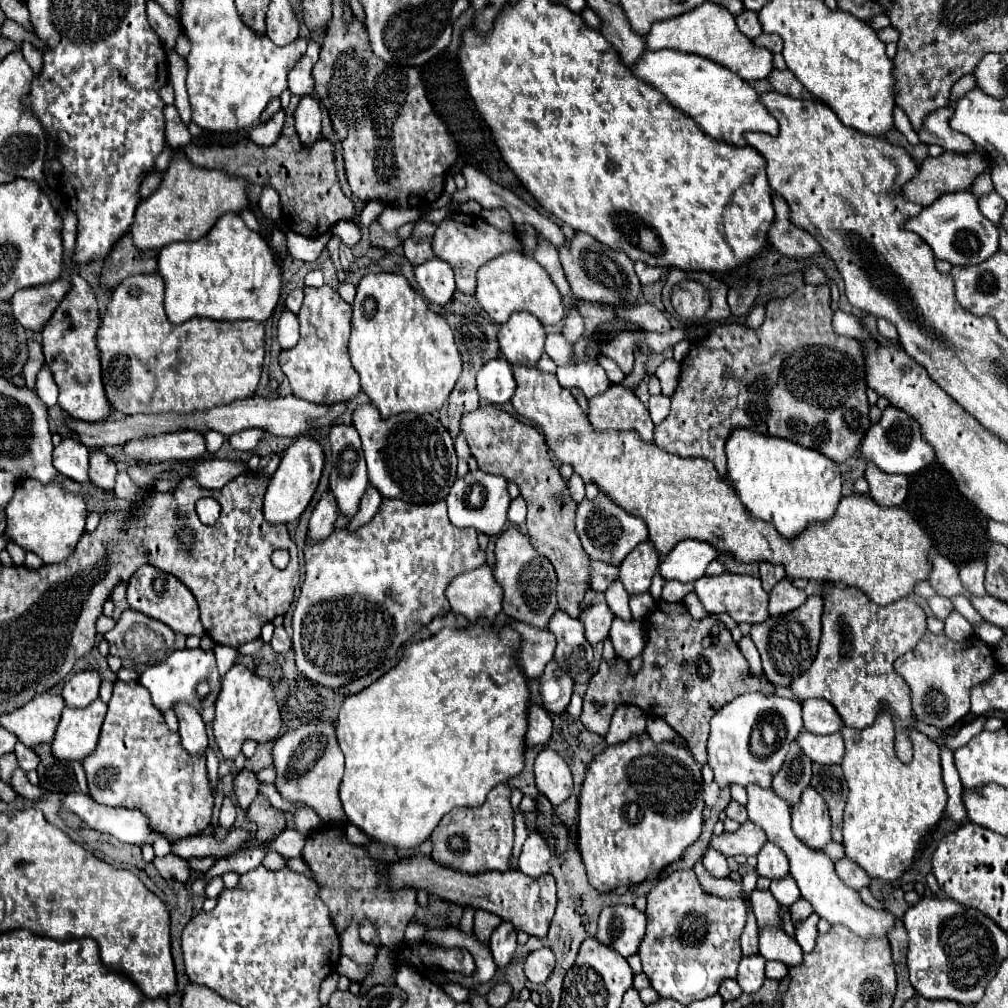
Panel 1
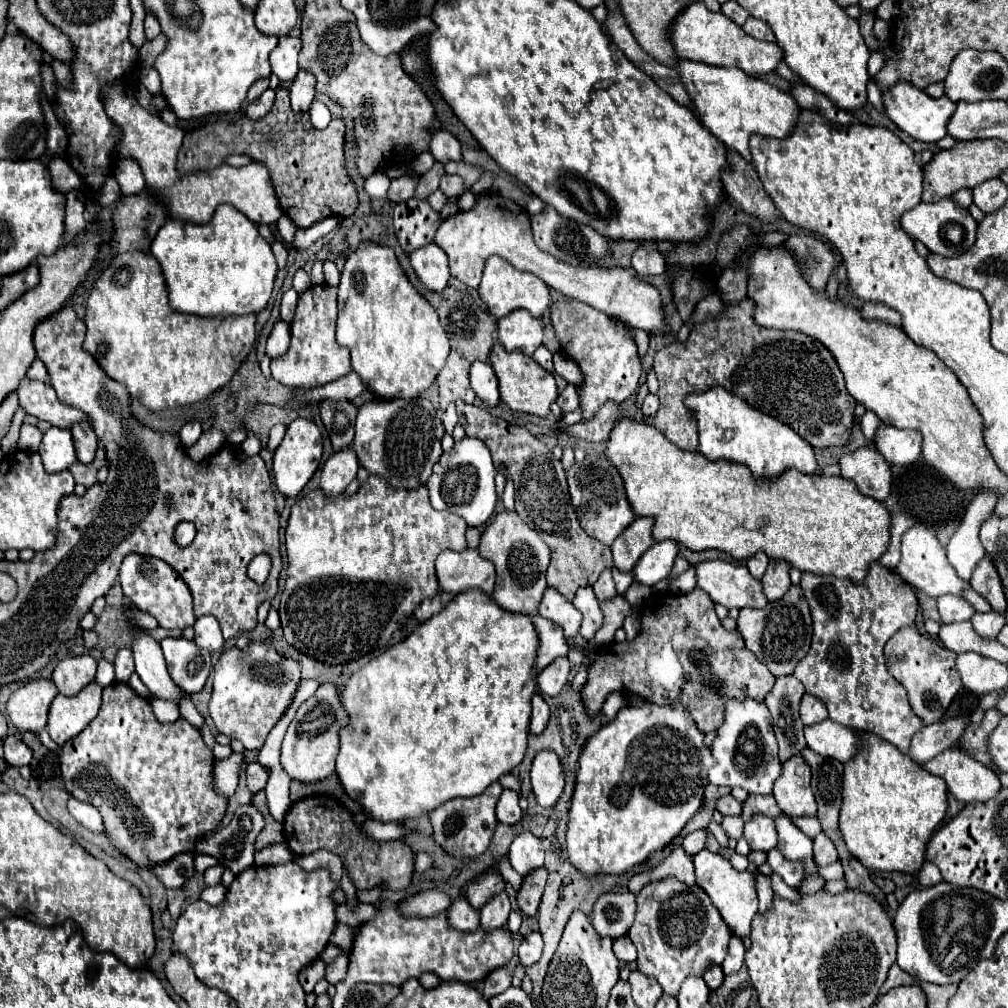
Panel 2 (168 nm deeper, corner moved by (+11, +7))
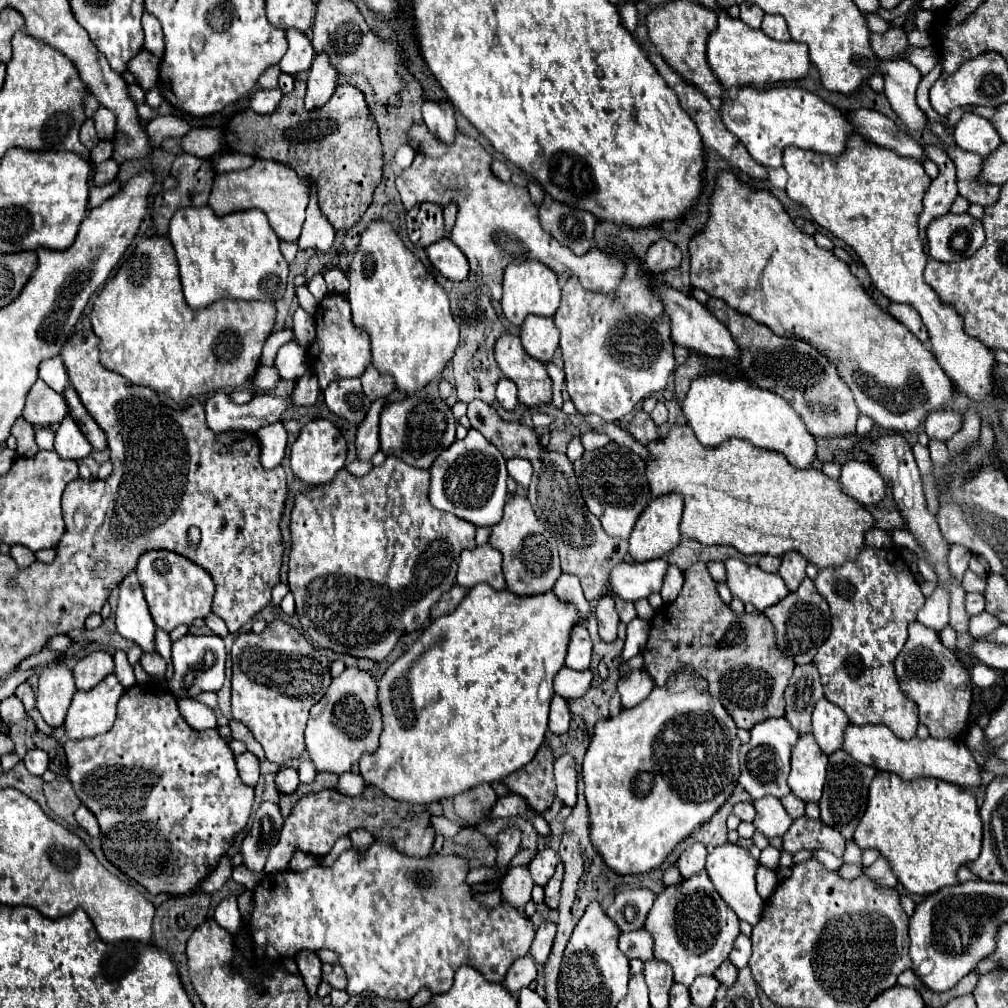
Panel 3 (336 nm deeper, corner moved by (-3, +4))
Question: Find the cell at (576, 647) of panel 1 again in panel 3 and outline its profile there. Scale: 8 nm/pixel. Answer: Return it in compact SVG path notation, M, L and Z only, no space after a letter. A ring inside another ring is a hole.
M562 573L560 579L558 579L556 585L554 585L554 595L556 595L560 601L564 601L564 603L574 605L576 611L580 613L580 623L578 623L578 625L586 625L586 619L592 615L592 605L584 599L580 581L578 581L574 575Z

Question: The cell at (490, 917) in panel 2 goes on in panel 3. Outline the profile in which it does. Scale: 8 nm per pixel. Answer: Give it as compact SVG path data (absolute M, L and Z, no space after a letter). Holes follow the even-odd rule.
M512 867L508 875L500 883L502 903L512 905L514 909L522 909L530 901L534 881L526 867Z

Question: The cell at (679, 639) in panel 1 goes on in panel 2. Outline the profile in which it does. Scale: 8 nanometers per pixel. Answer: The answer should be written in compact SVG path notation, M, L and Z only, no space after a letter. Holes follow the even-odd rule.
M694 588L688 594L668 594L658 604L658 610L642 614L642 628L632 642L612 644L596 652L596 662L590 668L582 696L590 714L602 708L604 698L612 690L628 690L648 702L680 702L686 704L696 724L704 732L712 732L724 722L724 704L730 698L758 700L774 686L772 672L754 658L744 646L738 630L728 632L716 612L710 596ZM698 648L698 650L696 650ZM698 652L698 656L694 656ZM700 664L706 666L702 668Z

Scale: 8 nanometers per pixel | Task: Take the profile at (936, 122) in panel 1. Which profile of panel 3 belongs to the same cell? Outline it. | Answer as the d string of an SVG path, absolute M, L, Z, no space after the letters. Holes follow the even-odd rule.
M880 61L878 71L884 73L884 93L892 109L910 133L922 135L924 131L932 131L928 115L916 103L916 89L922 81L918 69L908 61Z

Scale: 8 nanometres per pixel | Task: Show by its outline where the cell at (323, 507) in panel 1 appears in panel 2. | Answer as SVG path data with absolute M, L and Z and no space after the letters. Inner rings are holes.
M344 448L334 452L322 468L320 488L326 492L326 496L338 496L356 478L358 466L360 464L354 448Z

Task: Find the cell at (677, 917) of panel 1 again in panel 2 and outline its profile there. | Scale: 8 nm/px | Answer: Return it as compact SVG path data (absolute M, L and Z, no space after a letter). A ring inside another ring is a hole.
M666 878L646 884L636 898L638 908L628 936L638 948L638 970L656 978L666 994L676 996L682 980L702 976L708 962L722 964L732 932L700 886Z

